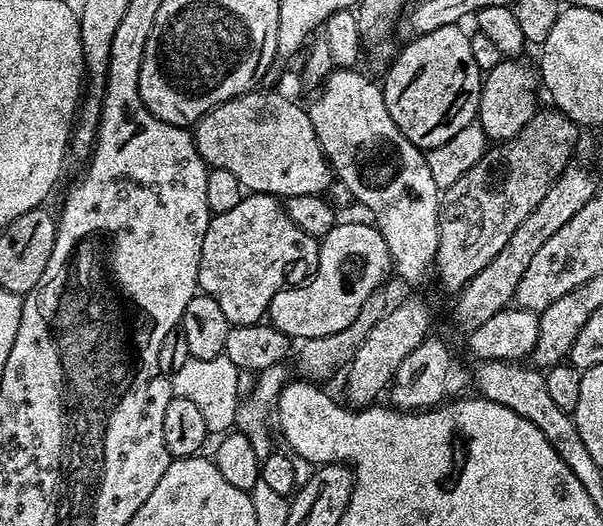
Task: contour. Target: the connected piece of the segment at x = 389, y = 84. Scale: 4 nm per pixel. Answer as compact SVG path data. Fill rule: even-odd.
M457 24L446 28L434 28L434 32L417 34L400 50L400 55L391 59L387 67L388 75L382 78L382 89L386 108L390 108L390 116L394 116L394 124L415 146L427 152L438 144L446 144L462 128L473 125L480 112L480 92L482 89L482 71L474 64L474 52L470 48L469 31Z

